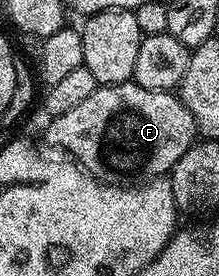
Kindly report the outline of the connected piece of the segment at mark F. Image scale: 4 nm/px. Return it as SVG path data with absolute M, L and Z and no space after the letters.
M131 80L113 86L97 85L96 91L84 103L70 108L70 112L62 116L52 118L49 123L48 131L44 134L45 140L73 154L68 156L75 159L92 177L109 184L143 184L153 178L165 177L174 164L182 160L182 152L186 152L198 138L194 116L179 96L167 90L142 88Z

